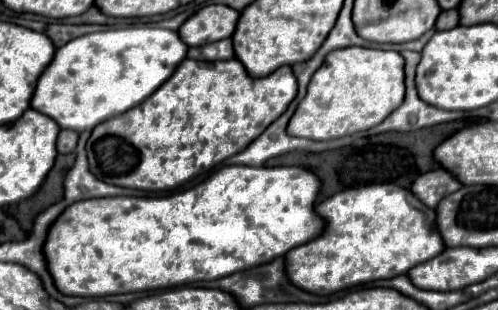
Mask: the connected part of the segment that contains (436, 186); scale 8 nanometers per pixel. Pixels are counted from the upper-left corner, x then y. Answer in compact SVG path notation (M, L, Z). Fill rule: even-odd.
M432 169L428 173L422 173L412 185L410 191L430 209L434 209L442 197L458 191L462 187L448 171L444 169Z

